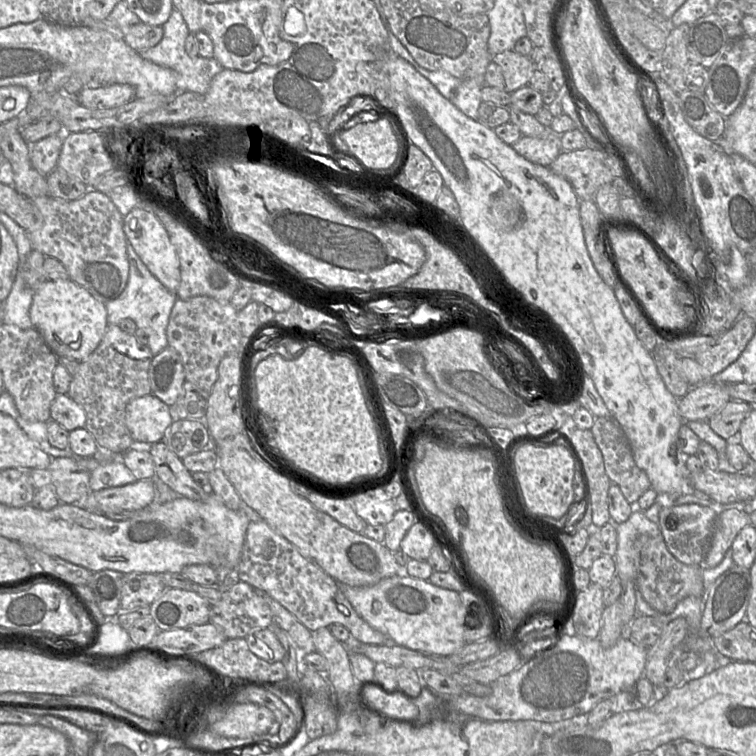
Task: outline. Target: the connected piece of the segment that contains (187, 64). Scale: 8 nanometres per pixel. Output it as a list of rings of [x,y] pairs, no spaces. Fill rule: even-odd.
[[[173,8],[170,17],[162,25],[163,37],[160,42],[149,49],[139,51],[139,55],[159,66],[174,70],[177,73],[176,88],[178,92],[197,92],[204,95],[209,88],[212,79],[221,72],[224,67],[213,57],[200,56],[189,57],[185,51],[185,41],[190,31],[182,14]]]

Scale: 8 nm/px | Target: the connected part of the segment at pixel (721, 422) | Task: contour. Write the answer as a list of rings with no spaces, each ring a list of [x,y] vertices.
[[[731,400],[708,420],[708,424],[717,435],[727,440],[739,432],[752,407],[744,401]]]

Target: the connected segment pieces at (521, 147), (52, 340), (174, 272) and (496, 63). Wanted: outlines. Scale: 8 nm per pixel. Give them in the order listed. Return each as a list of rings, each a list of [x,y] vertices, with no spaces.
[[[547,129],[537,137],[522,136],[511,146],[531,163],[549,167],[562,152],[560,136]]]
[[[71,279],[45,280],[34,292],[30,320],[58,357],[77,361],[94,352],[108,326],[105,303]]]
[[[133,208],[123,219],[123,230],[129,243],[150,272],[170,291],[176,293],[180,284],[180,263],[168,233],[156,215],[142,208]]]
[[[506,50],[492,56],[485,73],[485,84],[512,93],[529,85],[536,68],[529,56]]]

